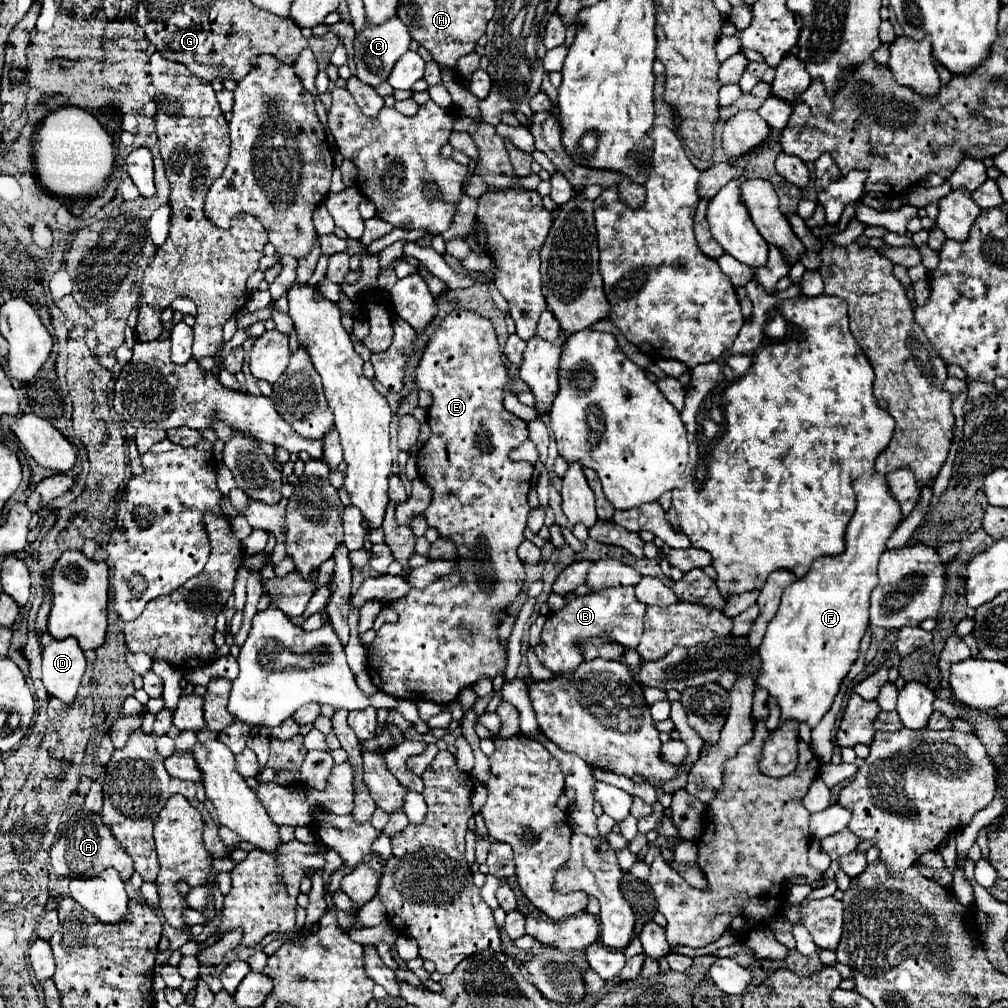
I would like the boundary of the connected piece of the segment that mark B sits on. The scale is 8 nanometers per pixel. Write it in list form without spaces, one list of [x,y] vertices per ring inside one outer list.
[[[634,586],[626,588],[612,588],[604,594],[586,594],[586,596],[576,596],[574,592],[564,596],[566,604],[562,610],[552,612],[546,618],[544,630],[542,630],[542,640],[538,646],[534,646],[534,652],[538,660],[550,668],[552,672],[574,672],[574,668],[582,660],[582,652],[578,652],[576,640],[582,638],[596,638],[602,634],[610,634],[614,640],[624,644],[626,648],[636,648],[638,640],[642,638],[642,624],[646,616],[646,604],[642,604],[636,594]]]

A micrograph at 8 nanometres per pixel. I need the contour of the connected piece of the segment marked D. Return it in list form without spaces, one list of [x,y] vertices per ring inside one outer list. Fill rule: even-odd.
[[[74,638],[50,640],[42,652],[42,682],[50,696],[72,704],[86,670],[84,652]]]

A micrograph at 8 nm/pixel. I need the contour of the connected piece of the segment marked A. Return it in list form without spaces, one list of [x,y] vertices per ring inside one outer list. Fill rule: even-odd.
[[[70,814],[66,824],[62,824],[62,832],[58,834],[58,840],[54,842],[54,848],[50,850],[50,866],[58,876],[66,878],[88,878],[98,876],[98,872],[104,872],[106,868],[116,868],[122,880],[130,880],[132,876],[132,860],[128,854],[118,846],[112,832],[102,824],[98,814]],[[90,818],[90,820],[86,820]],[[62,840],[62,854],[56,850],[56,844]]]

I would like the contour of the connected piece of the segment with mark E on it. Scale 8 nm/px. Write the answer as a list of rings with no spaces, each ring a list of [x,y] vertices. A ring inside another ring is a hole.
[[[458,308],[458,310],[452,310],[442,322],[440,326],[436,328],[436,332],[432,334],[432,338],[428,340],[424,352],[422,352],[422,358],[416,366],[416,378],[414,378],[414,384],[418,390],[426,390],[432,394],[432,404],[428,408],[428,424],[432,428],[432,436],[430,440],[418,450],[416,458],[418,458],[418,474],[420,478],[432,488],[432,502],[430,506],[426,508],[426,520],[428,520],[428,526],[434,526],[440,536],[448,536],[454,540],[456,548],[458,548],[458,570],[456,574],[448,574],[438,580],[432,582],[430,586],[426,586],[424,589],[412,588],[410,592],[402,600],[394,600],[394,604],[384,604],[382,608],[392,608],[396,614],[398,614],[398,622],[394,624],[384,624],[378,632],[376,632],[376,638],[372,642],[372,650],[368,652],[368,664],[366,664],[366,670],[374,682],[374,686],[394,698],[400,698],[400,700],[412,700],[412,702],[418,702],[418,700],[432,700],[440,706],[446,706],[448,702],[456,700],[458,698],[458,692],[464,688],[464,686],[470,686],[474,684],[480,676],[490,676],[494,678],[498,672],[504,670],[506,666],[506,654],[504,650],[500,648],[498,644],[498,622],[496,620],[496,612],[498,610],[506,610],[508,604],[512,604],[516,600],[516,594],[520,592],[522,584],[526,582],[526,572],[524,572],[524,566],[516,554],[516,548],[520,546],[520,542],[524,540],[524,530],[526,530],[526,516],[530,512],[530,506],[528,506],[528,490],[530,490],[530,478],[532,478],[532,470],[534,466],[530,462],[516,462],[510,458],[510,452],[514,448],[518,448],[526,438],[528,438],[528,428],[526,428],[526,422],[520,420],[518,416],[514,416],[512,412],[508,412],[504,408],[504,392],[508,388],[508,384],[512,382],[512,376],[510,376],[510,370],[504,366],[502,362],[502,354],[498,350],[498,342],[496,342],[496,330],[494,330],[494,324],[490,318],[484,318],[480,312],[474,312],[474,310],[466,310],[466,308]]]

